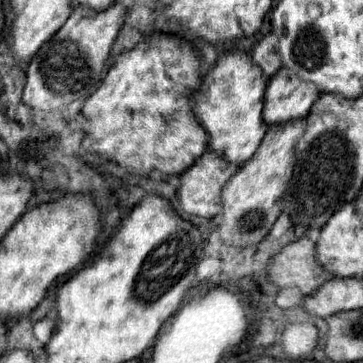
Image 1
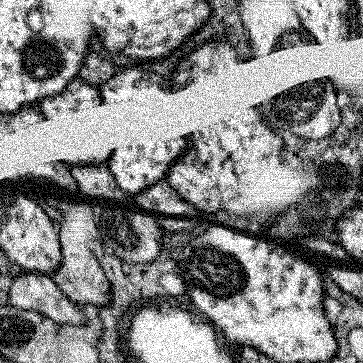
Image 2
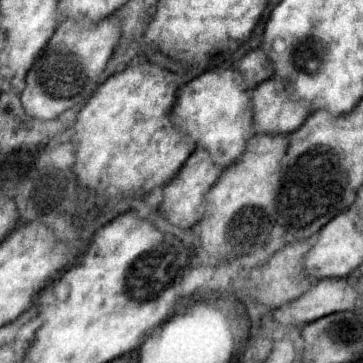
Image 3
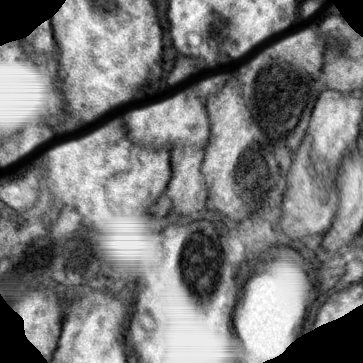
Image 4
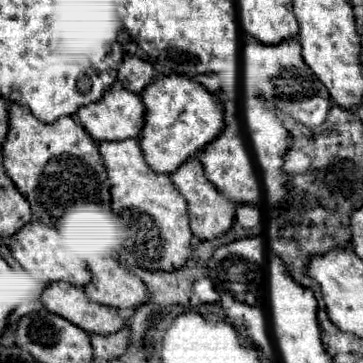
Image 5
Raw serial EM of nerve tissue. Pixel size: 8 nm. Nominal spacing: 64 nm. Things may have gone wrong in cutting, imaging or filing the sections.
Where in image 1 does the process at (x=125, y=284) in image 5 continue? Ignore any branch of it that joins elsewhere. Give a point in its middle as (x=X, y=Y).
(x=299, y=268)

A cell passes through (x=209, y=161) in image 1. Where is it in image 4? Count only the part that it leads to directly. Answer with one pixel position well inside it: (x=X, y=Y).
(x=187, y=189)

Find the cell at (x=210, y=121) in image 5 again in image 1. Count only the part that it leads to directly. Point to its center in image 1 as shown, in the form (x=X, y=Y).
(x=234, y=103)

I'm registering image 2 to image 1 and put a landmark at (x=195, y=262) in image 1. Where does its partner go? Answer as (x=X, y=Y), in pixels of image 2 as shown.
(x=176, y=272)

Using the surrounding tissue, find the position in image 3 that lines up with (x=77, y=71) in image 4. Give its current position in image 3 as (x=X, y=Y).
(x=166, y=11)

